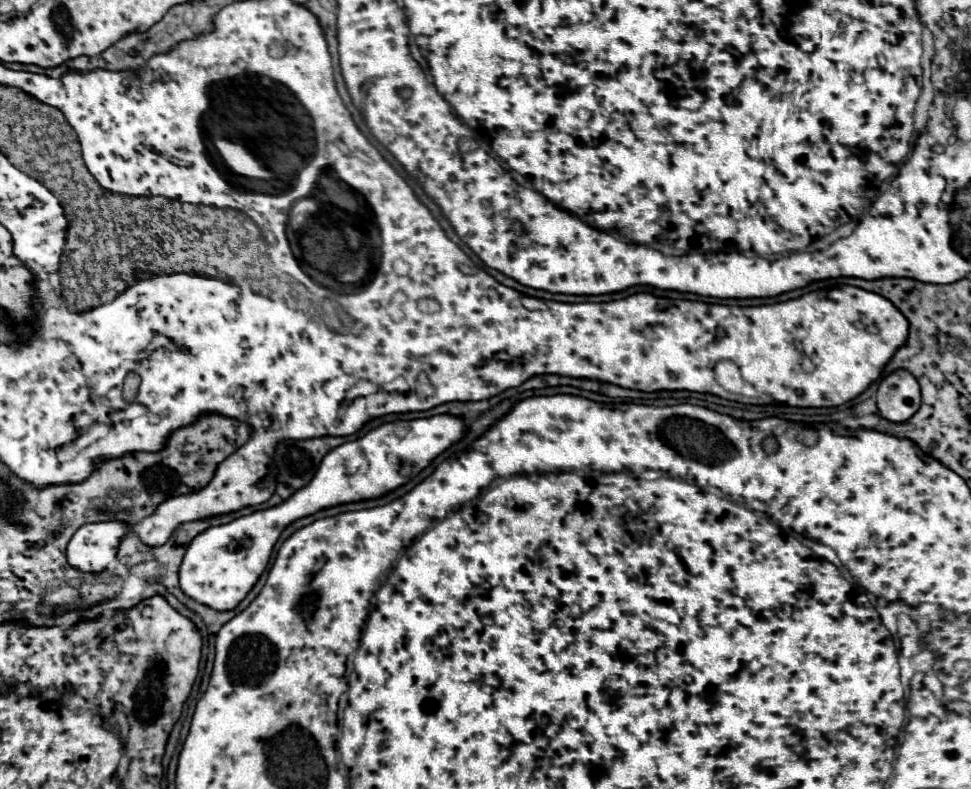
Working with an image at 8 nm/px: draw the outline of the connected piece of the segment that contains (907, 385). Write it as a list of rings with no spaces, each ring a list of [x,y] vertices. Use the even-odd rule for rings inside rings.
[[[895,370],[883,378],[877,390],[879,414],[891,422],[909,420],[921,404],[919,384],[907,370]]]

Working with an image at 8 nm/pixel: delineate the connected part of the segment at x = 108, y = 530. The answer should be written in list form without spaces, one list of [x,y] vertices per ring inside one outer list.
[[[99,522],[81,526],[69,546],[67,560],[83,572],[103,572],[115,564],[115,554],[121,536],[129,528],[121,522]]]

